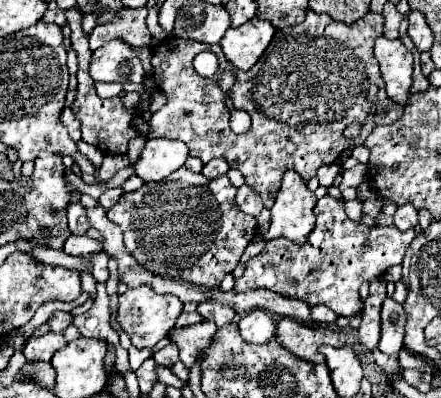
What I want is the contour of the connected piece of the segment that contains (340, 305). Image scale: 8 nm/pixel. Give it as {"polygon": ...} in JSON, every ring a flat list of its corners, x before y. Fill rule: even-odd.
{"polygon":[[322,196,316,202,316,226,308,236,306,244,294,244,288,242,286,238,276,238,276,240,268,240,266,248,252,258,250,262,246,262,246,270,240,278,236,278,234,288,236,292,248,292,248,290,256,290,256,288,266,288,272,292,278,292,282,296,290,296,290,298,298,298,304,300,310,306,318,306,324,304,330,310,334,310,340,316,354,316,360,312,360,294,358,288,362,284,362,280,372,282,374,278,382,276,386,272,386,268,394,266,394,264,402,264,404,252,410,246,410,242,414,240,416,232,414,228,400,232,396,226,374,226,368,228,366,224,356,224,352,222,346,212,344,212,344,202,336,200,332,196]]}

